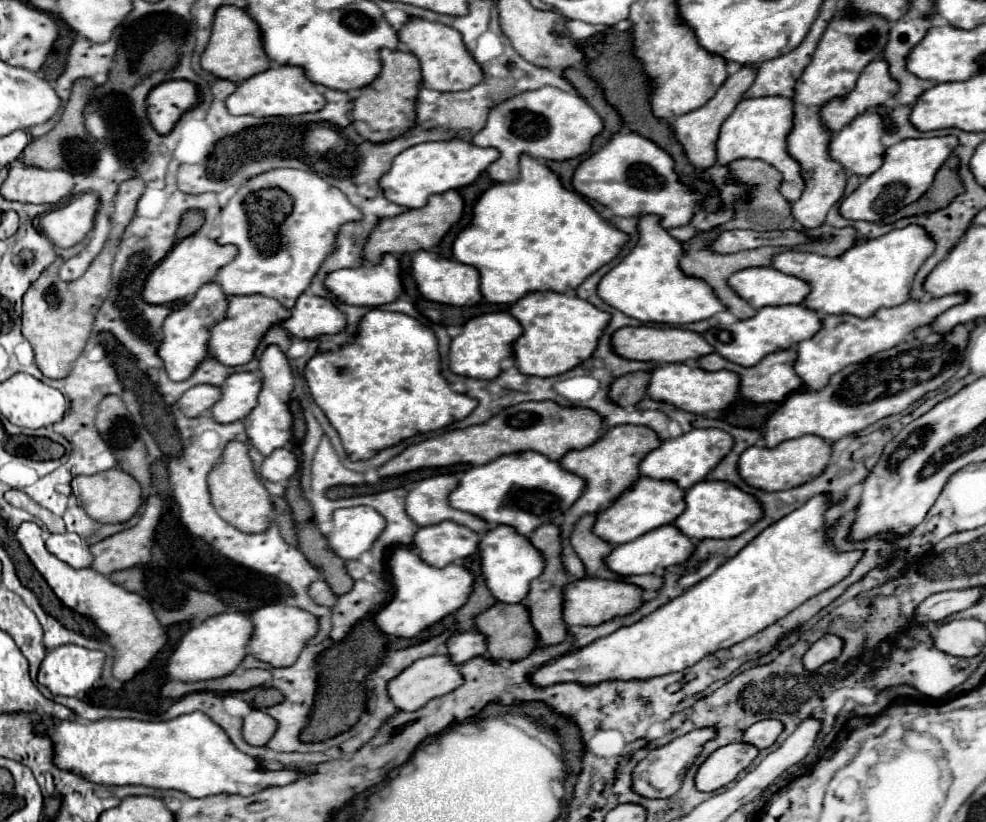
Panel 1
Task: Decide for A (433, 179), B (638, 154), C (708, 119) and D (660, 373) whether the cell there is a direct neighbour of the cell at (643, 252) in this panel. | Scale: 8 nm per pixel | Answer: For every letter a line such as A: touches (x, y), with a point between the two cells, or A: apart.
A: apart
B: touches (654, 215)
C: apart
D: apart

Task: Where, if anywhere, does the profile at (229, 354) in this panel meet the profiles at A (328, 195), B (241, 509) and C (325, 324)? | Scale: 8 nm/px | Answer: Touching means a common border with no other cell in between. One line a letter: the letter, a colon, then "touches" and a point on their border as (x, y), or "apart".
A: touches (262, 295)
B: apart
C: touches (284, 318)

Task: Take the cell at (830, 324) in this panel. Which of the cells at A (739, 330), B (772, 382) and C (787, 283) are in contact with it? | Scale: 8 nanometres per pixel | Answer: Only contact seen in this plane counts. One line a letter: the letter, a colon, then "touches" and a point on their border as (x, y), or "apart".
A: touches (813, 335)
B: touches (794, 368)
C: apart

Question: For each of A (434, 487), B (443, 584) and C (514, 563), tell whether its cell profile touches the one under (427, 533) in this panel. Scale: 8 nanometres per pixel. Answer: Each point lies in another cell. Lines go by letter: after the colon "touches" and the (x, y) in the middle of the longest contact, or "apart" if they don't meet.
A: touches (452, 521)
B: touches (429, 563)
C: touches (476, 543)

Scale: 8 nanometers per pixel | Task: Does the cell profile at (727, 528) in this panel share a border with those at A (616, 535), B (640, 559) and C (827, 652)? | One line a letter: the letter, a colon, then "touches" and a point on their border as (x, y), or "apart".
A: touches (682, 510)
B: touches (682, 534)
C: apart

